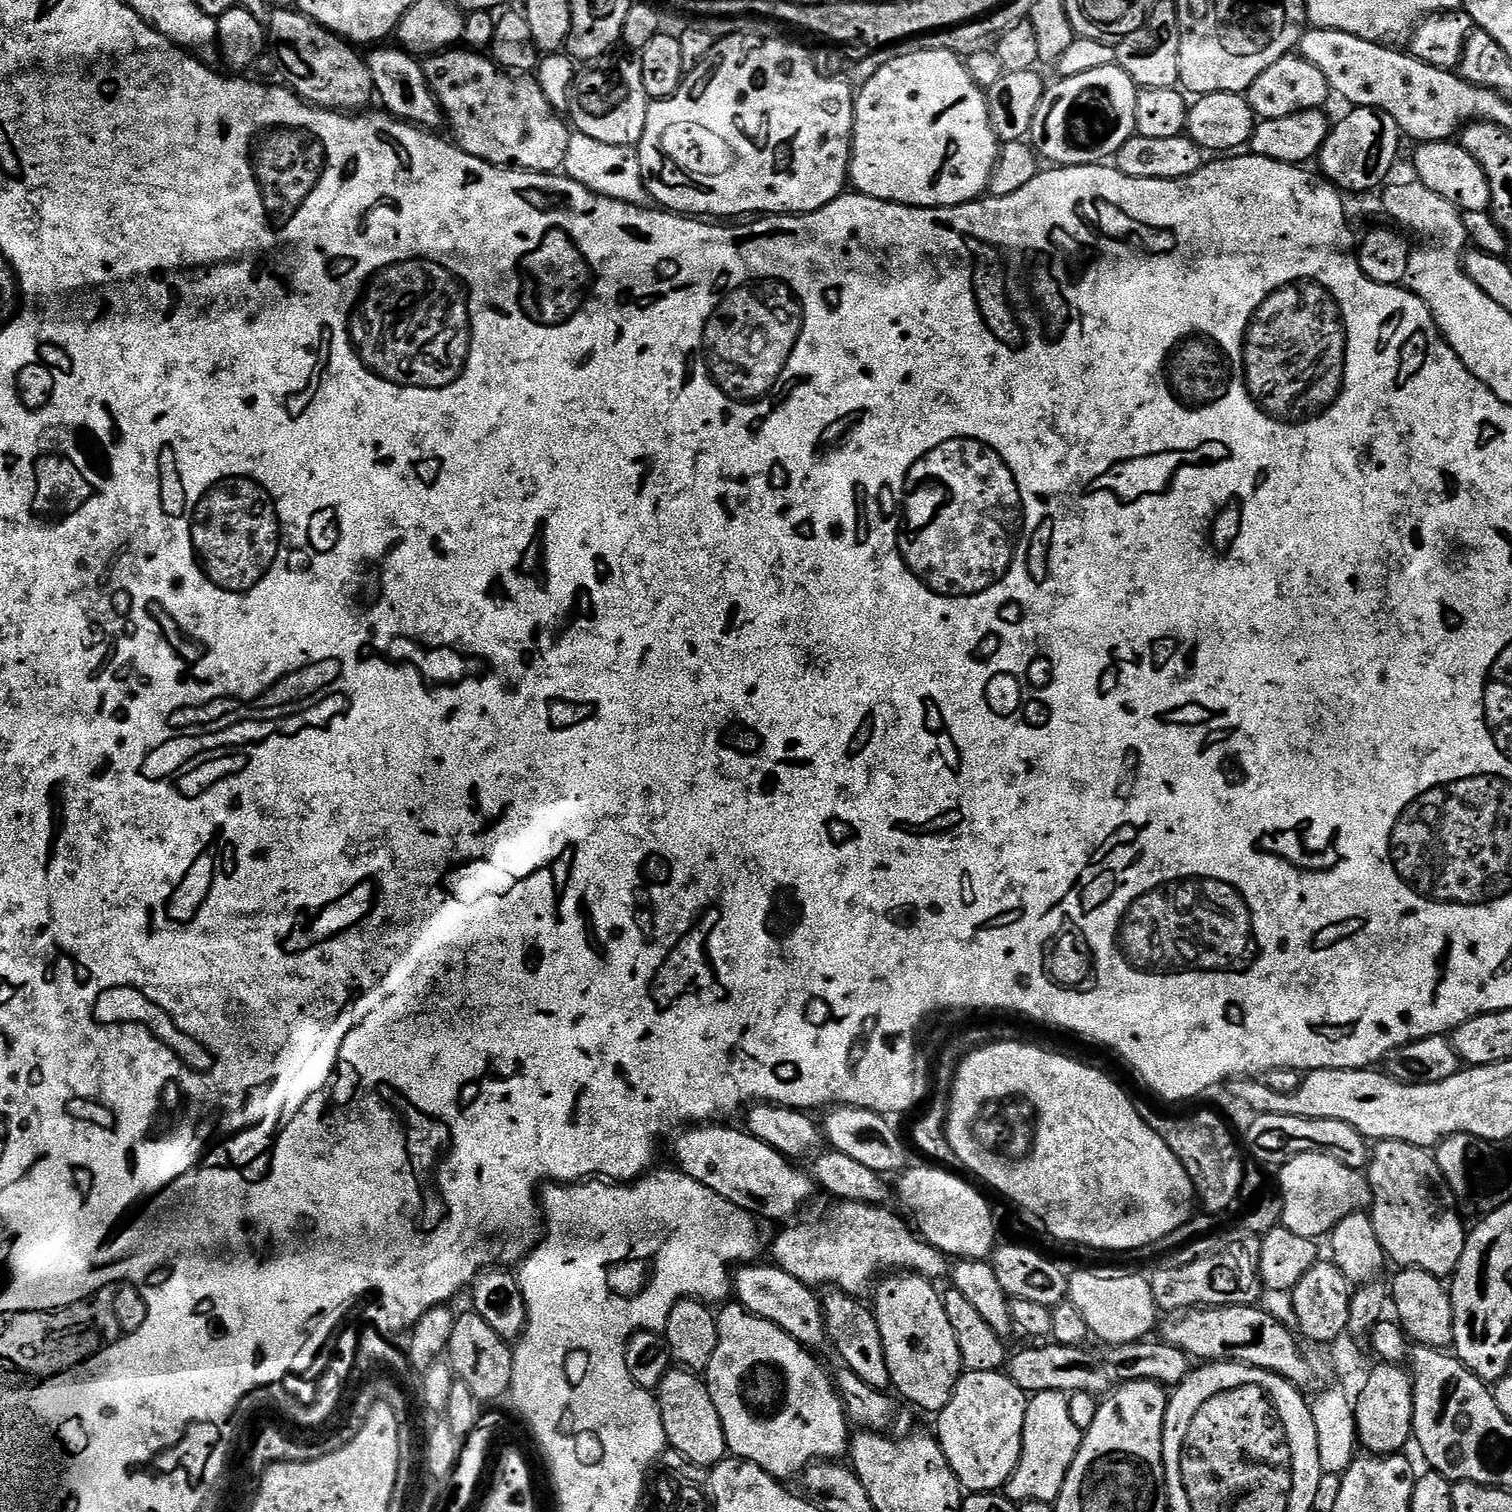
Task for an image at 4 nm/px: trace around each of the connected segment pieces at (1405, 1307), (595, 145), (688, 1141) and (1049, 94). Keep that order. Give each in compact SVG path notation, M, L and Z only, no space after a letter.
M1400 1268L1397 1273L1390 1280L1390 1300L1394 1308L1396 1304L1395 1319L1408 1335L1409 1341L1426 1348L1451 1349L1454 1338L1454 1310L1445 1281L1417 1268Z
M573 131L562 175L565 180L574 182L592 196L651 212L661 211L659 198L650 190L650 186L646 186L646 174L635 147L609 146L607 142L598 142L598 138L589 138L587 134Z
M744 1122L698 1124L673 1142L672 1158L673 1167L714 1186L722 1194L734 1198L734 1202L764 1218L796 1216L812 1200L813 1185L798 1173L791 1172L777 1148Z
M1117 63L1098 66L1098 70L1086 70L1086 74L1074 74L1057 81L1057 84L1047 85L1042 102L1038 102L1038 114L1034 114L1030 143L1036 149L1037 156L1049 165L1062 168L1111 161L1118 150L1122 150L1122 146L1126 146L1126 142L1136 135L1138 85Z

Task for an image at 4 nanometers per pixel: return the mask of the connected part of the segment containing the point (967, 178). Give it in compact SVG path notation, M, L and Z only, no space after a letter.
M923 48L917 52L901 51L893 60L886 62L886 66L879 68L865 84L859 85L855 102L856 121L852 131L852 161L844 171L846 188L851 195L863 196L865 200L897 204L903 208L927 208L929 210L950 208L954 204L971 201L979 193L976 191L985 187L989 175L996 169L996 159L1000 156L1001 141L997 140L996 131L992 129L988 97L985 89L980 88L978 82L974 82L974 78L970 78L967 63L955 52L930 50L929 48Z

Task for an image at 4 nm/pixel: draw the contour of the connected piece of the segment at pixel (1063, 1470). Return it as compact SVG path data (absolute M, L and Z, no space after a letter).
M1037 1392L1028 1401L1026 1426L1022 1434L1022 1454L1016 1473L1006 1485L1006 1495L1013 1502L1033 1500L1051 1504L1062 1494L1066 1474L1080 1449L1082 1429L1070 1418L1070 1402L1063 1392Z

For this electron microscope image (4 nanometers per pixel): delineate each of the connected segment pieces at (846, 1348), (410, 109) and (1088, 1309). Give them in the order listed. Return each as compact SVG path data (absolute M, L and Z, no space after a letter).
M832 1286L822 1296L822 1306L826 1311L829 1327L836 1335L836 1348L865 1376L867 1383L872 1386L878 1384L892 1384L892 1359L888 1349L888 1335L880 1321L880 1316L875 1310L873 1301L864 1296L859 1296L859 1291L846 1286Z
M376 46L371 49L372 53L367 53L366 59L368 69L372 75L372 86L378 100L381 100L383 107L391 112L399 120L407 120L410 124L419 124L429 130L439 129L442 113L440 110L440 101L432 93L432 87L428 85L428 79L424 73L423 63L413 53L405 52L403 47L384 48L388 46Z
M1072 1272L1069 1281L1070 1302L1086 1318L1086 1326L1093 1337L1096 1336L1104 1346L1133 1344L1153 1335L1152 1327L1156 1324L1158 1309L1152 1293L1152 1285L1140 1276L1095 1276L1092 1272Z

